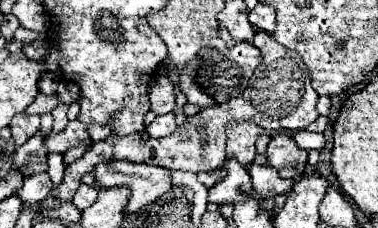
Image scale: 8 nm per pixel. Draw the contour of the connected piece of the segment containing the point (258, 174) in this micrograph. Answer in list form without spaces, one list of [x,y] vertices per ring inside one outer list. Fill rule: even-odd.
[[[256,163],[250,167],[250,177],[252,177],[254,193],[264,199],[286,195],[288,191],[292,191],[292,185],[296,183],[294,179],[280,177],[276,169],[272,169],[270,165],[256,165]]]

